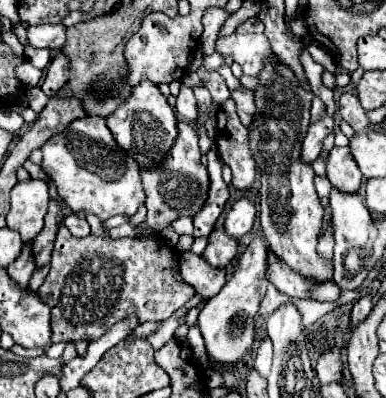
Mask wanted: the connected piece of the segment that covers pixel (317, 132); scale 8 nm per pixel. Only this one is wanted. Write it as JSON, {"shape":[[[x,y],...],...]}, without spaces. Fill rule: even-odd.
{"shape":[[[323,114],[323,120],[317,124],[309,126],[309,132],[303,140],[303,148],[301,148],[301,162],[305,164],[313,164],[321,150],[323,150],[323,140],[325,136],[333,130],[333,118],[329,118],[327,114]]]}

